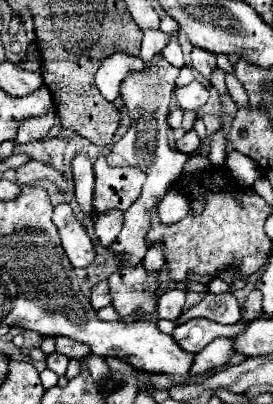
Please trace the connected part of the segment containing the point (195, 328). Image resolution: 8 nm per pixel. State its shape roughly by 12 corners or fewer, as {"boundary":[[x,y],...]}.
{"boundary":[[205,318],[179,324],[175,342],[201,352],[219,336],[241,336],[245,322],[217,324]]}

